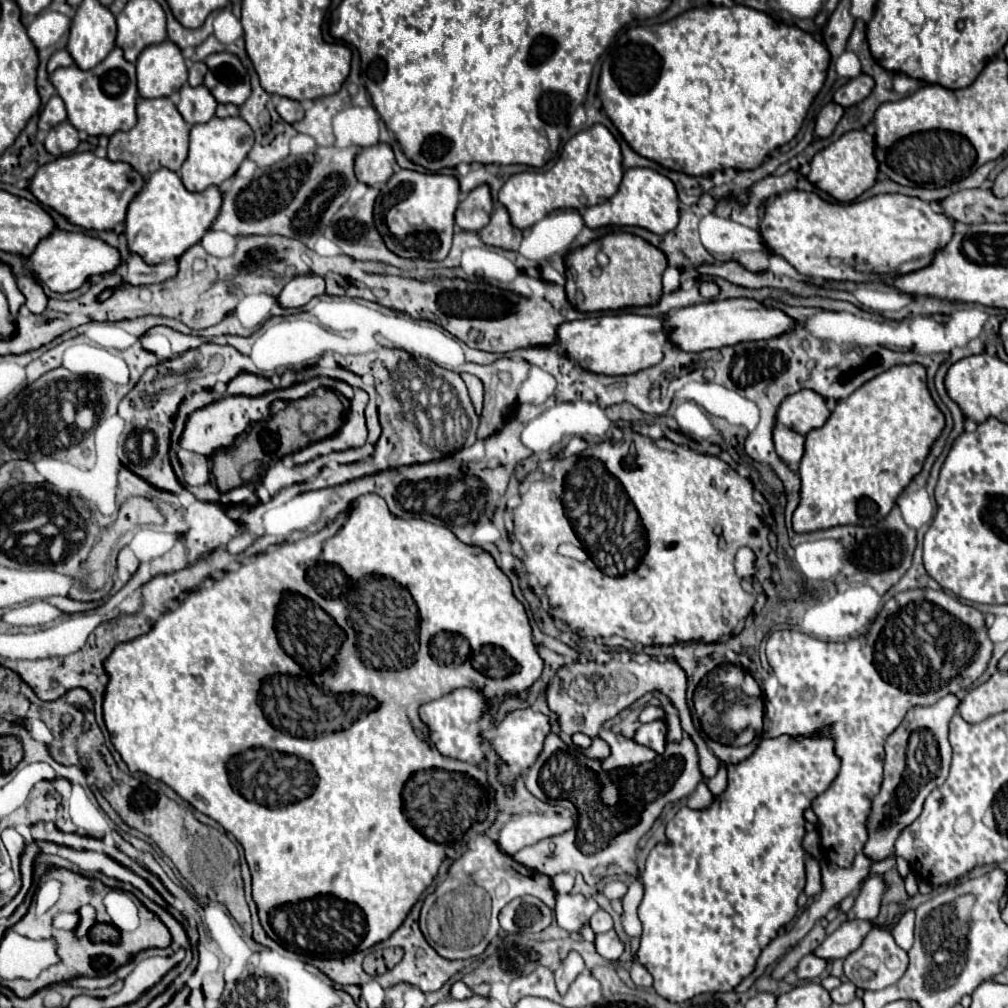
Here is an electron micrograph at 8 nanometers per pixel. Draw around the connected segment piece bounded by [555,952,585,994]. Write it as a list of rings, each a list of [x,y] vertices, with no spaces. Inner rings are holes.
[[[571,952],[563,964],[555,970],[555,984],[557,984],[557,990],[559,994],[565,994],[569,984],[583,972],[585,964],[583,964],[583,958],[577,954],[577,952]]]

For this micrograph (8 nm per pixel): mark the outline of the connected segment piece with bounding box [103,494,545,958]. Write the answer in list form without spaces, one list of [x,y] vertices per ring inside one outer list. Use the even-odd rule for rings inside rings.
[[[365,494],[353,502],[345,526],[333,538],[325,542],[303,538],[299,542],[285,544],[273,554],[263,554],[257,558],[257,562],[243,564],[237,572],[229,572],[223,580],[215,580],[211,588],[193,590],[175,610],[161,616],[151,628],[151,632],[131,642],[119,644],[105,662],[105,670],[109,672],[111,680],[105,690],[103,716],[107,730],[111,734],[111,742],[131,772],[143,772],[155,780],[161,780],[163,784],[173,788],[183,800],[187,800],[195,810],[219,822],[243,846],[252,877],[253,900],[259,910],[259,920],[267,936],[273,938],[277,944],[281,944],[285,950],[303,954],[307,958],[343,958],[349,956],[351,952],[361,952],[373,948],[379,942],[385,942],[403,924],[403,918],[407,918],[407,914],[421,898],[421,894],[433,884],[437,870],[445,858],[445,850],[455,842],[459,842],[475,822],[481,822],[485,818],[487,812],[487,804],[483,802],[483,786],[475,782],[475,780],[487,780],[487,772],[481,766],[441,756],[439,750],[435,750],[435,746],[431,746],[429,742],[431,732],[427,730],[427,724],[423,724],[423,720],[419,718],[419,706],[423,706],[423,702],[441,698],[443,694],[451,694],[451,690],[457,688],[471,688],[471,690],[483,688],[485,694],[527,696],[527,690],[541,676],[543,666],[545,662],[539,656],[537,646],[533,642],[527,612],[523,604],[513,596],[511,580],[499,570],[489,552],[459,542],[459,538],[445,526],[437,526],[425,520],[401,520],[389,512],[381,496]],[[307,568],[309,568],[309,580],[319,588],[321,596],[335,598],[337,602],[319,602],[319,596],[311,596],[317,594],[317,590],[307,582]],[[393,636],[395,642],[399,644],[399,650],[397,648],[389,650],[389,642],[393,642]],[[319,652],[337,652],[331,670],[319,672]],[[273,674],[281,678],[281,688],[275,686],[273,696],[267,698],[269,702],[265,702],[267,706],[263,706],[261,710],[257,702],[259,690],[263,680],[267,680]],[[361,694],[375,698],[379,708],[375,712],[367,712],[365,716],[355,720],[349,728],[315,736],[321,732],[321,728],[333,728],[333,724],[335,726],[345,724],[347,716],[355,716],[355,712],[361,714],[361,710],[371,704],[371,700],[363,702]],[[291,734],[309,734],[313,738],[299,738]]]

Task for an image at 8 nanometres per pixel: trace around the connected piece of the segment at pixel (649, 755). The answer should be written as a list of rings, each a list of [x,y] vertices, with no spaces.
[[[601,730],[599,736],[609,744],[611,754],[603,760],[603,770],[613,768],[625,768],[625,766],[637,766],[643,762],[653,760],[657,754],[653,750],[647,750],[647,746],[639,746],[635,740],[625,738],[611,730]]]

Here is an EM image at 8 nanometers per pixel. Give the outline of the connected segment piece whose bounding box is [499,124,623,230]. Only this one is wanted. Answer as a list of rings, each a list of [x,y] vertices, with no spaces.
[[[595,124],[575,134],[559,156],[559,162],[547,172],[521,172],[511,176],[499,190],[499,202],[507,206],[511,224],[519,230],[531,228],[535,222],[545,218],[553,210],[579,210],[581,206],[601,204],[611,198],[623,178],[621,148],[613,134],[603,126]]]

